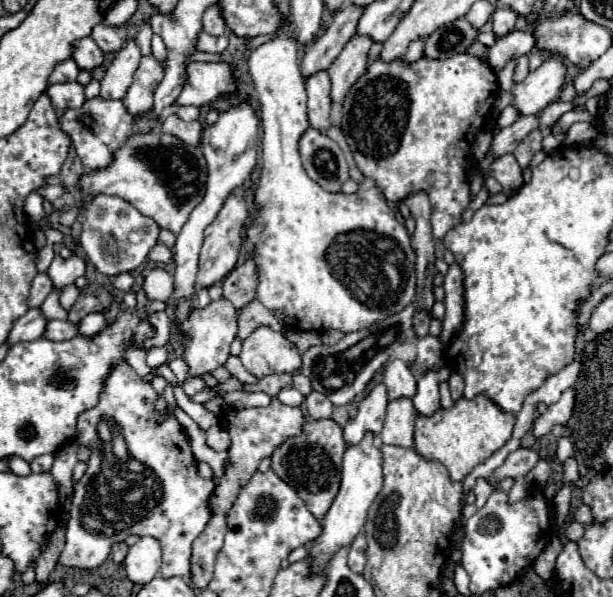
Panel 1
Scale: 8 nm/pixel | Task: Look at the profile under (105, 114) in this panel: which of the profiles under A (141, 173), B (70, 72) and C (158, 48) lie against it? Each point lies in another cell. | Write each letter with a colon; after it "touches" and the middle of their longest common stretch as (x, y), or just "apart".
A: touches (114, 156)
B: apart
C: apart

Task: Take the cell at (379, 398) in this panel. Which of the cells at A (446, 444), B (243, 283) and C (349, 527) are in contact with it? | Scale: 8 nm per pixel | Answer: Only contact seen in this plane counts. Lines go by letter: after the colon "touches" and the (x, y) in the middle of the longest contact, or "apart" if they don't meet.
A: apart
B: apart
C: touches (363, 437)

